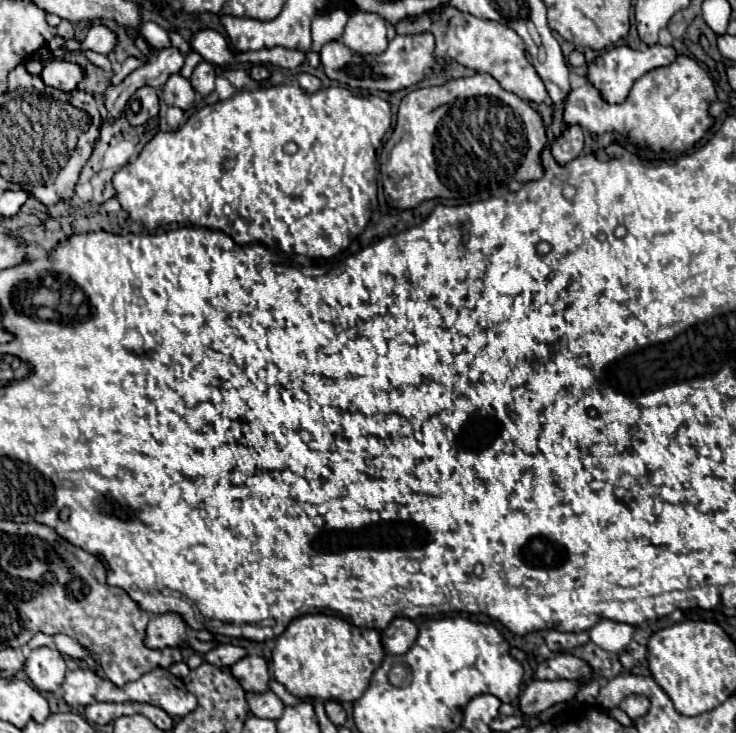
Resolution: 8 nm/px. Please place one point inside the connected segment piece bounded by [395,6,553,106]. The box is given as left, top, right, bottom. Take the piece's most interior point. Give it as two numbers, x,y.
483,45

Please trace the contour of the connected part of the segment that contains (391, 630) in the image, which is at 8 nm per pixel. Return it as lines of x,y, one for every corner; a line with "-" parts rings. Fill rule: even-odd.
395,618
387,626
387,630
381,632
385,650
389,654
405,654
409,650
409,646
413,646
413,642
417,640
417,630
419,630
419,626
413,620

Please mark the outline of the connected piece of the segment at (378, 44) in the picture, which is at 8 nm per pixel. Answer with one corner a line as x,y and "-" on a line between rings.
353,12
341,42
357,54
381,54
387,48
385,18
375,12

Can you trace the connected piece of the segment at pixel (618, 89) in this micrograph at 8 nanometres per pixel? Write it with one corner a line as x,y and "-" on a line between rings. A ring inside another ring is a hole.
655,44
655,46
649,46
647,50
631,50
629,46
619,46
619,48
613,48
601,56
595,58
595,62
589,64
589,70
587,70
587,80
599,90
601,98
609,104
619,104
619,102
625,102
633,84
645,76
647,72
655,70
655,68
661,68
661,66
669,66
673,64
673,60
677,58
677,52
671,48
671,46
661,46
661,44

